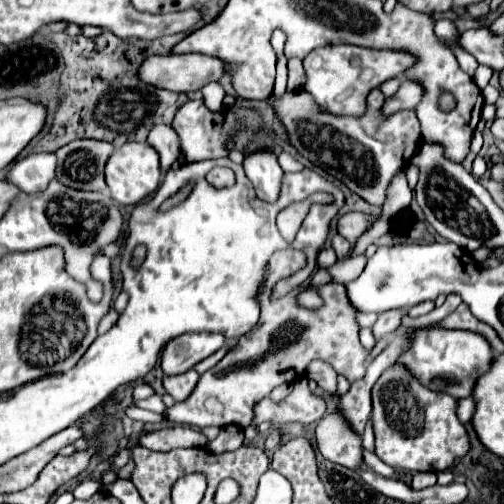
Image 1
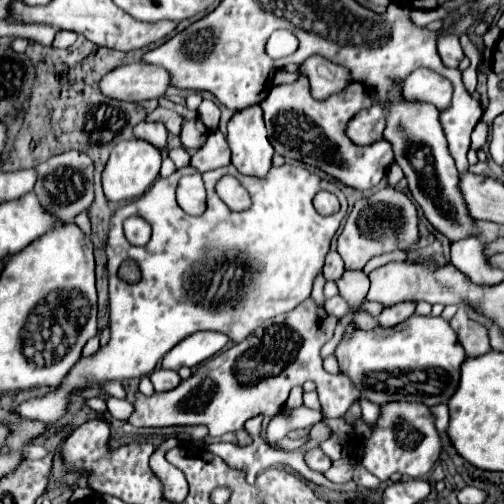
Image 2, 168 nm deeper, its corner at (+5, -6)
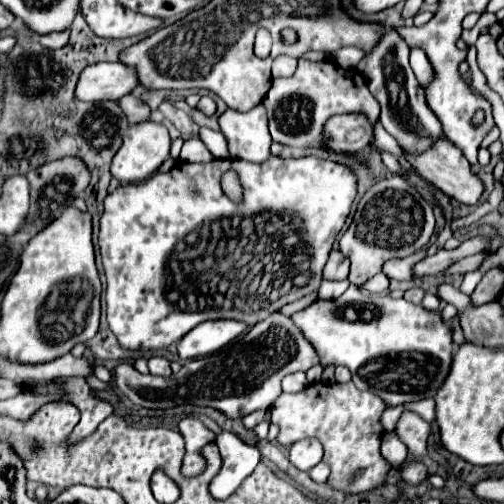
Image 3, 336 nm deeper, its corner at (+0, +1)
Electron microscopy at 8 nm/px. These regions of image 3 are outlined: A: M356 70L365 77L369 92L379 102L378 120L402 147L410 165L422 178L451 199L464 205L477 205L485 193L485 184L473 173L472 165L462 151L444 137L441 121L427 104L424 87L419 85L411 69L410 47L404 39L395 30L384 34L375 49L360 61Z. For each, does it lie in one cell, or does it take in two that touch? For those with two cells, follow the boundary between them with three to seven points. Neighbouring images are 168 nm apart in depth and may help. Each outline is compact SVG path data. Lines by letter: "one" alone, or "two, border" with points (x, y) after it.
A: two, border (443, 136), (441, 135), (421, 153), (413, 153), (410, 150), (403, 151)

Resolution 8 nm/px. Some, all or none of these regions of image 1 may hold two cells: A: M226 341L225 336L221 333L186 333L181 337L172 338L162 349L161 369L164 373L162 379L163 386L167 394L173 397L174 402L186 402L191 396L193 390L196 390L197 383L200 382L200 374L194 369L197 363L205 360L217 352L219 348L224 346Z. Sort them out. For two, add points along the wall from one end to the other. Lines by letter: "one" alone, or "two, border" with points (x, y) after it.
A: two, border (193, 369), (183, 373), (164, 376)

